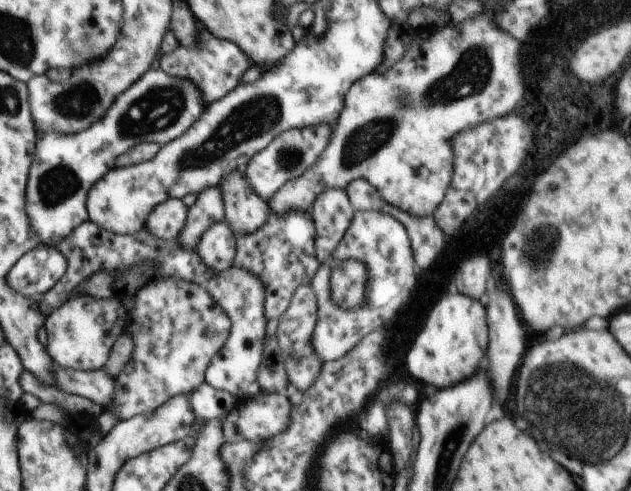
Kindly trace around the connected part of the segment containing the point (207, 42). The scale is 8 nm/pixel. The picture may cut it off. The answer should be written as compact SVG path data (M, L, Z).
M199 26L197 32L199 32L197 46L191 46L191 48L177 46L173 52L161 56L161 68L169 70L169 74L173 76L181 76L181 78L189 78L197 82L199 90L203 92L203 98L207 102L215 102L241 84L243 74L247 72L251 62L249 58L245 58L245 52L241 52L233 42L213 38L209 30L203 26Z

